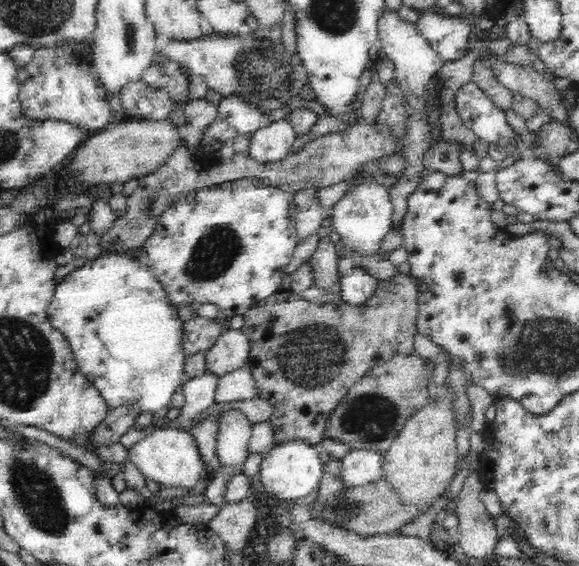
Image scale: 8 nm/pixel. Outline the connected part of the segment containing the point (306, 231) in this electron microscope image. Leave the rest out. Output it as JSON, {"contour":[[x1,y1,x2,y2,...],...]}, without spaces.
{"contour":[[306,187,297,190,293,195,293,203,297,207,296,213,296,232,298,233,298,244,303,238,308,238,316,234,321,220,325,217,325,212,320,207,316,194,318,187]]}

